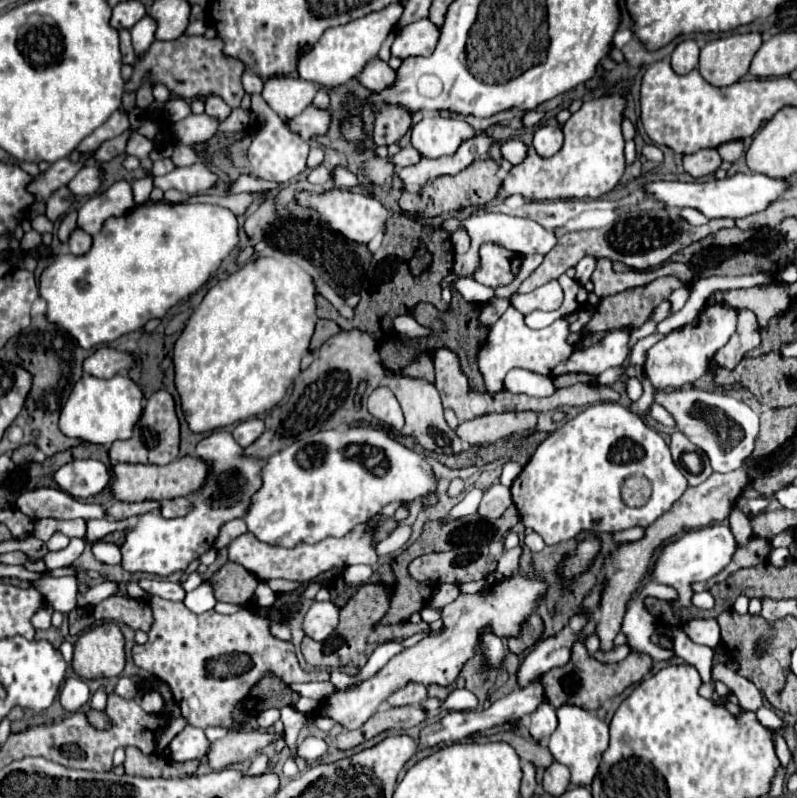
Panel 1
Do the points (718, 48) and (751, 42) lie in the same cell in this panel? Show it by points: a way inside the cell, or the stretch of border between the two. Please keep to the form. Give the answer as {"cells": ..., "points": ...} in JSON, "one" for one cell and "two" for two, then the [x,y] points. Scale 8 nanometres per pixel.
{"cells":"one","points":[[736,50]]}

